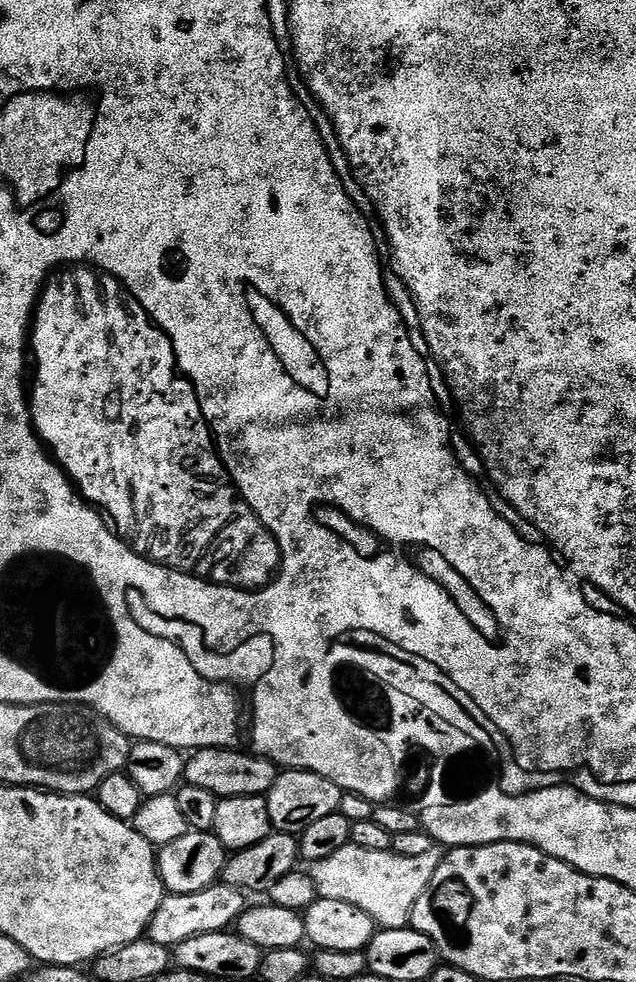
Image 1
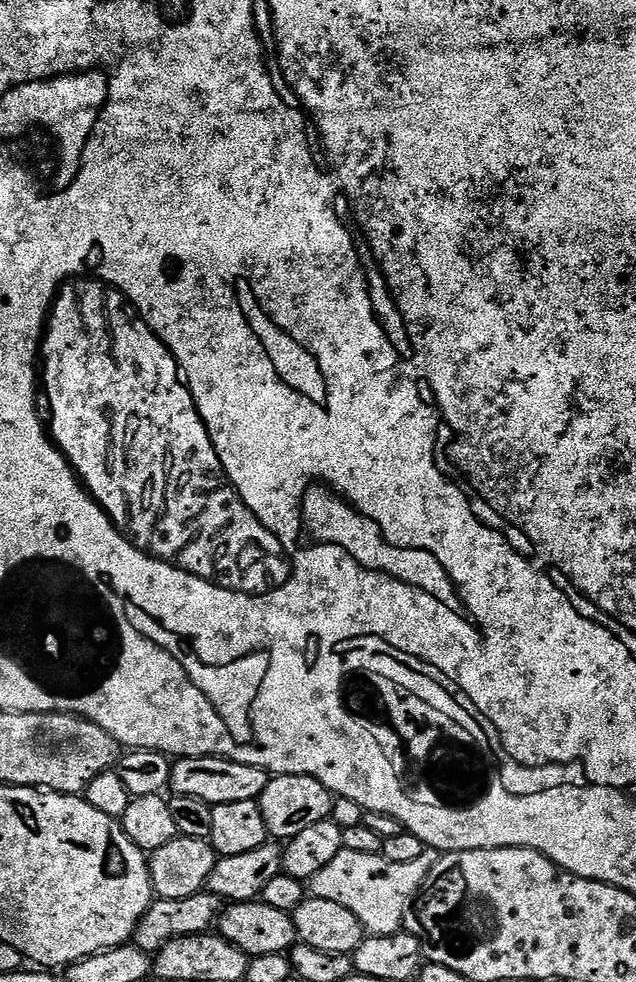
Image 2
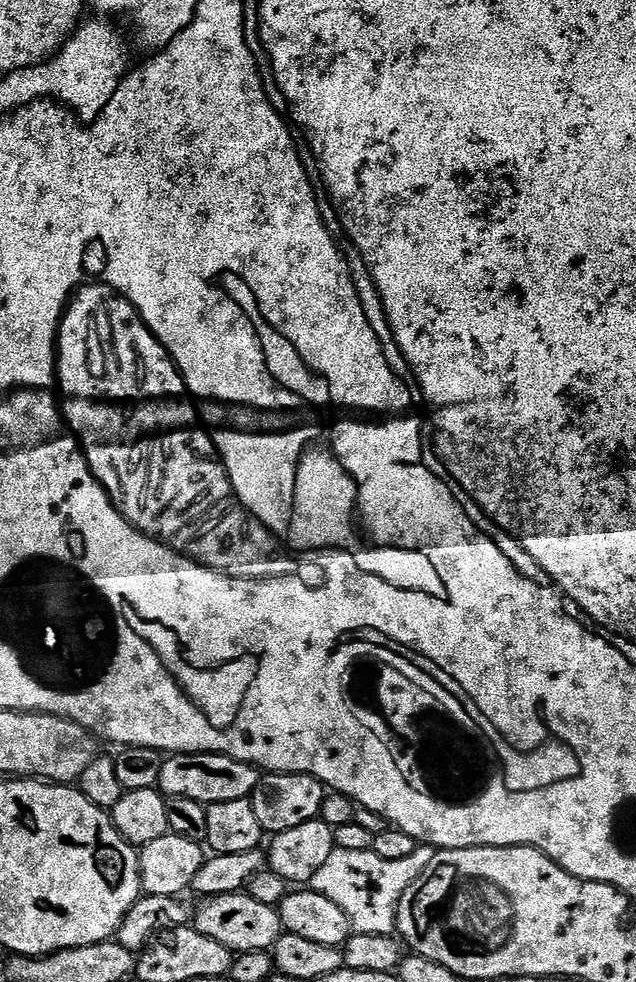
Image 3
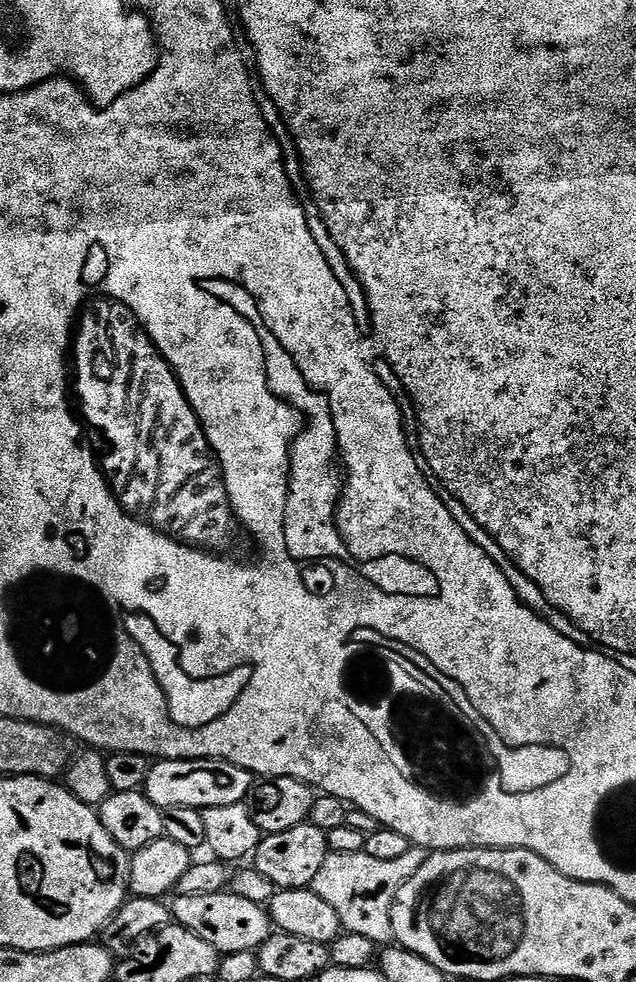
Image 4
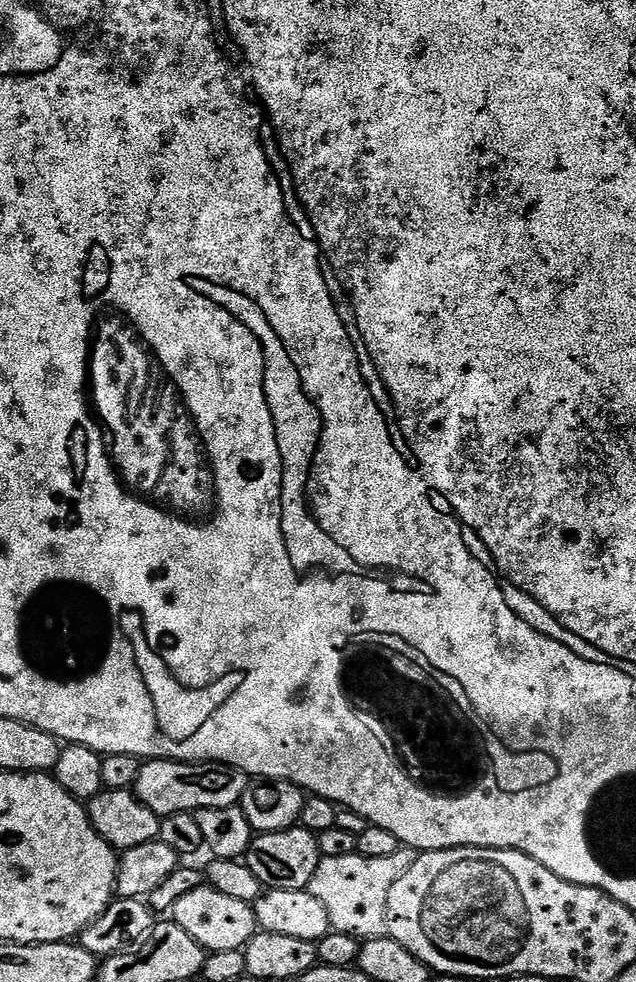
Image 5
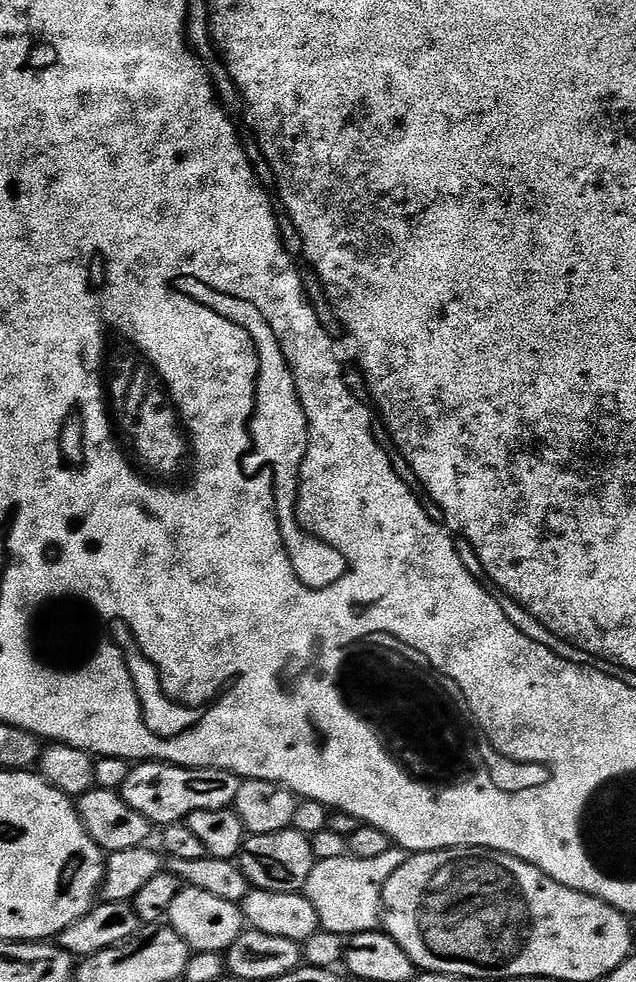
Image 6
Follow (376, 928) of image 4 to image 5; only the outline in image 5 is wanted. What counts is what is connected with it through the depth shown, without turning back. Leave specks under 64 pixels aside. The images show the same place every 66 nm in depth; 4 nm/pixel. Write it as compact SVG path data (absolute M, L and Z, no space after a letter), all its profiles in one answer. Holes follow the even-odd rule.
M402 846L386 858L366 858L359 854L346 858L325 856L318 870L314 870L314 878L310 878L306 891L326 906L326 914L335 931L357 938L387 936L386 898L390 894L390 886L394 886L410 866L414 866L417 855L417 849Z

